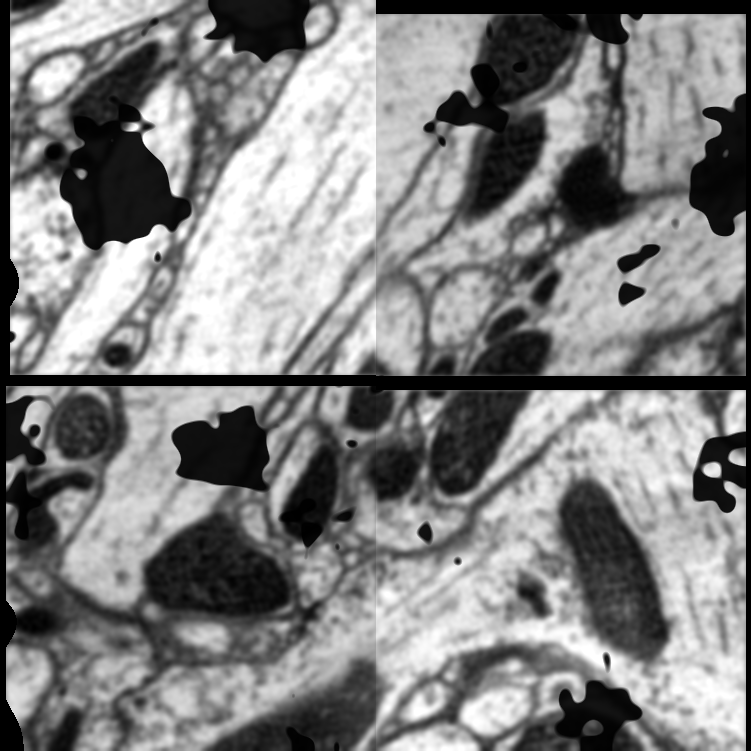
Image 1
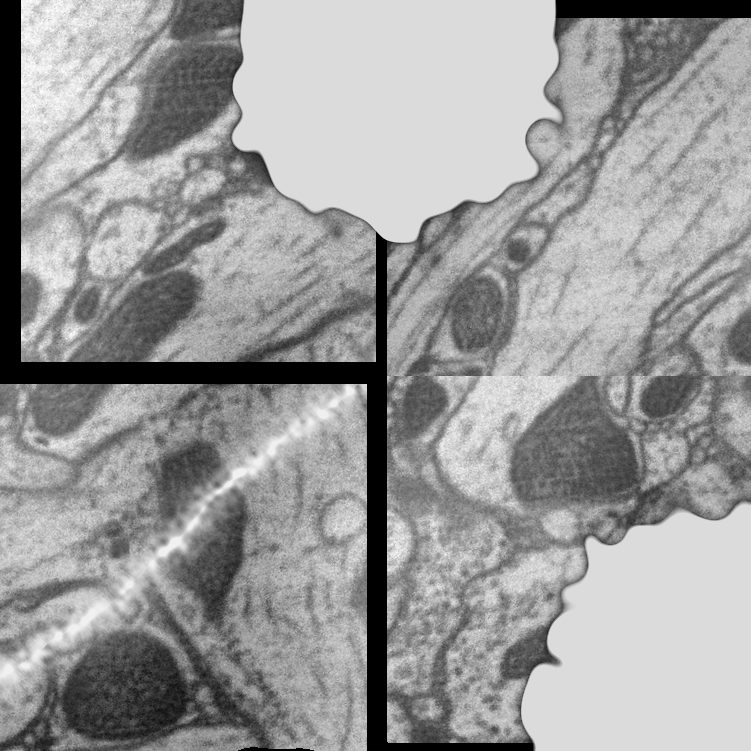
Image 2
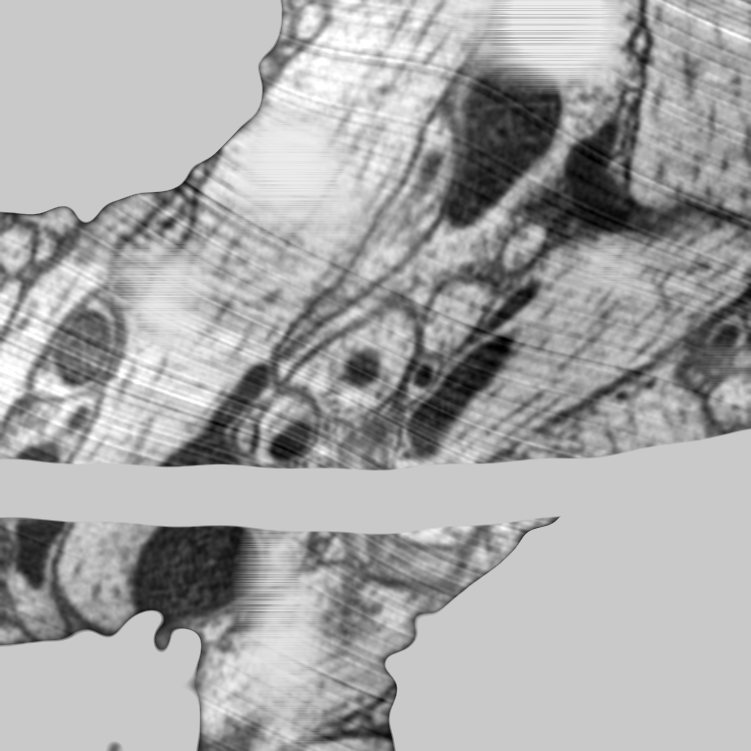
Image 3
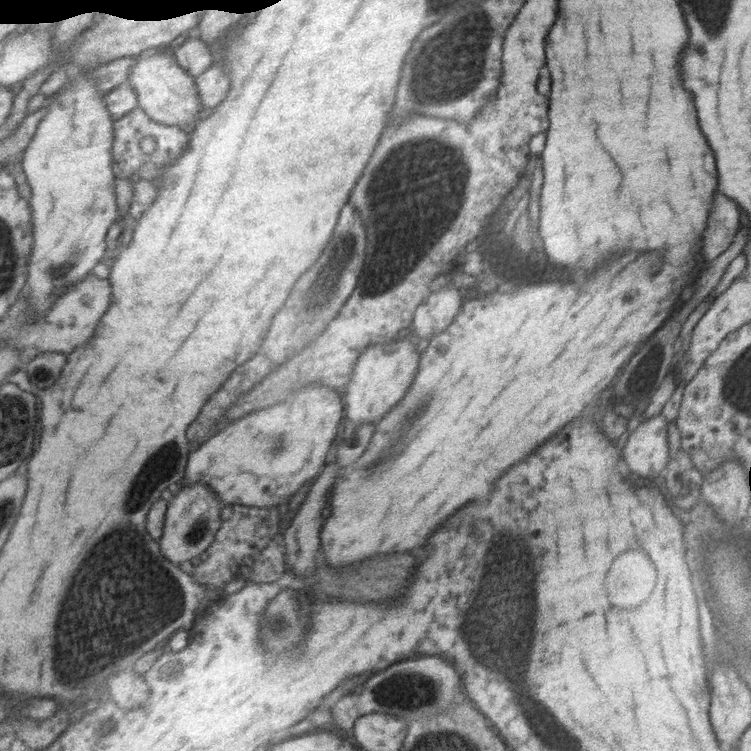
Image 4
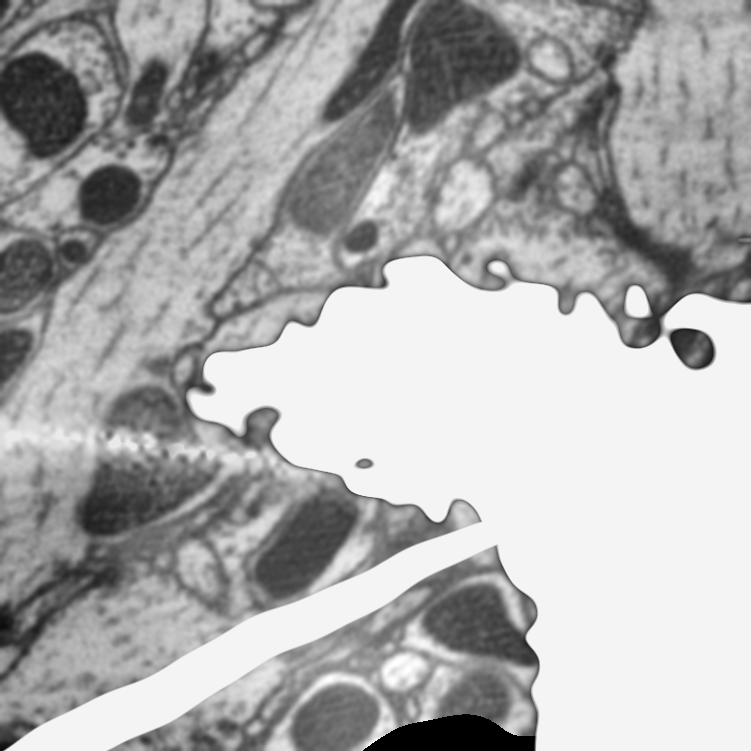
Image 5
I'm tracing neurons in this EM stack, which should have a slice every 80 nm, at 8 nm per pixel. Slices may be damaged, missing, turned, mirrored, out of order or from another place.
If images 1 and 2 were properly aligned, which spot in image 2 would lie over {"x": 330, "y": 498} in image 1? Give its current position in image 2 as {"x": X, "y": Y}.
{"x": 689, "y": 384}

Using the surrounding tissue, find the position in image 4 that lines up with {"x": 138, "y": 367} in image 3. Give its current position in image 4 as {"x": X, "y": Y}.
{"x": 60, "y": 444}

